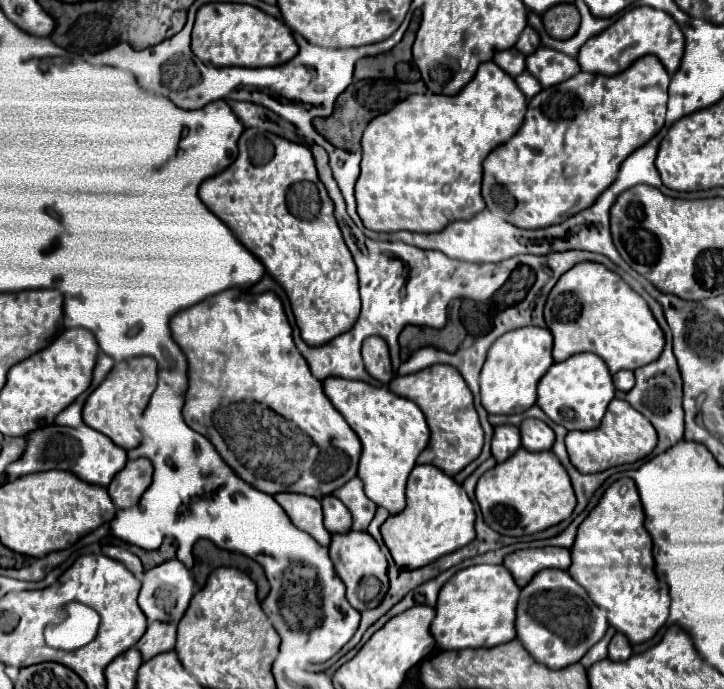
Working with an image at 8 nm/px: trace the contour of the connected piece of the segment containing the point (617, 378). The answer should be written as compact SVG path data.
M618 371L614 375L614 385L620 391L630 391L634 385L634 373L632 371Z

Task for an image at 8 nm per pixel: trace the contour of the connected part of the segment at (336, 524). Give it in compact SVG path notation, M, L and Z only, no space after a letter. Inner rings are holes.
M324 495L320 499L322 503L322 513L324 513L324 525L330 533L346 533L352 527L352 517L346 505L334 497L334 495Z

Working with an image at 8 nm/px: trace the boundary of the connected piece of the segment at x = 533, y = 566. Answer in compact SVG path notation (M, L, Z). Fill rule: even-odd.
M538 547L538 549L520 549L504 557L502 565L510 571L518 587L524 587L534 573L540 569L556 567L568 569L570 551L564 547Z

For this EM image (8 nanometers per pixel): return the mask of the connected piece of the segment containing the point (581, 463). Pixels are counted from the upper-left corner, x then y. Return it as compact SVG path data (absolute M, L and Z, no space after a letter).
M612 399L608 405L608 411L600 423L600 427L592 431L570 431L566 435L566 449L570 455L570 461L580 473L596 473L606 471L614 465L634 463L638 459L648 457L656 447L656 431L648 419L642 417L628 401Z

